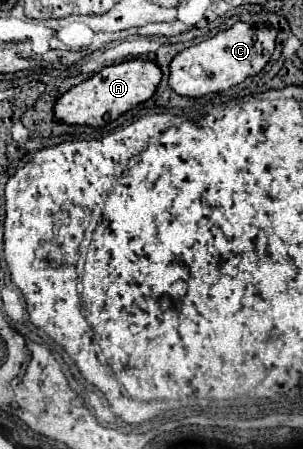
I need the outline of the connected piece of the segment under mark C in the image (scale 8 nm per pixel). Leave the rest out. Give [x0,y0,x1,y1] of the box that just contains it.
[170,22,276,98]

